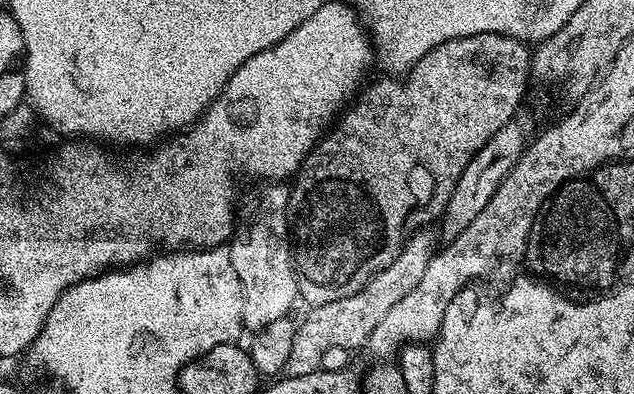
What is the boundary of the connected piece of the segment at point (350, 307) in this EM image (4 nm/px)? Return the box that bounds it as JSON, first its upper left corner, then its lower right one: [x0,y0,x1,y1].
[285,248,430,376]

